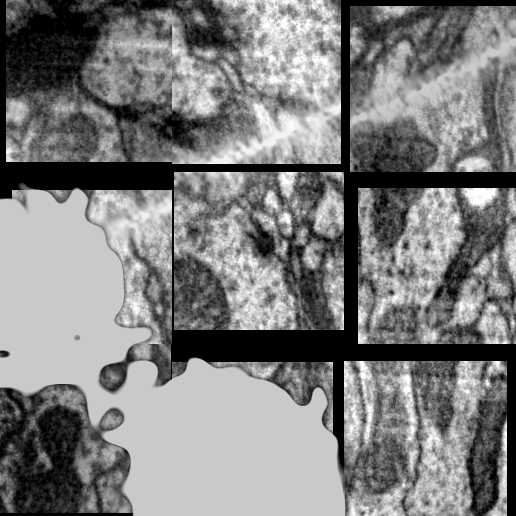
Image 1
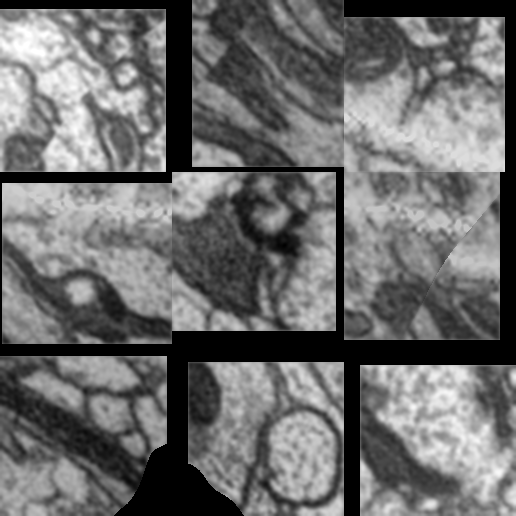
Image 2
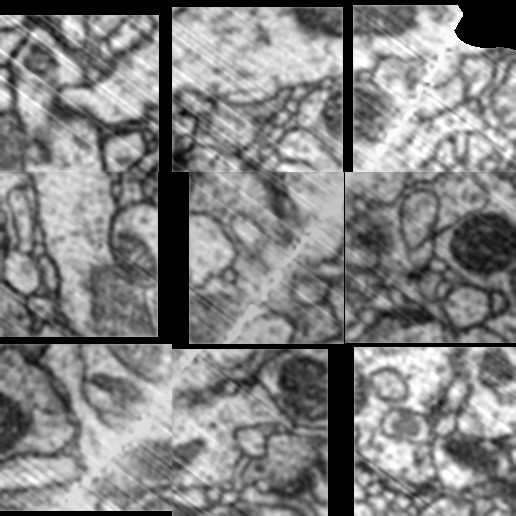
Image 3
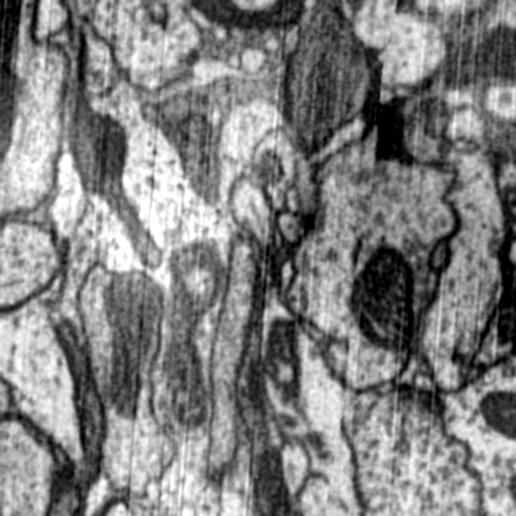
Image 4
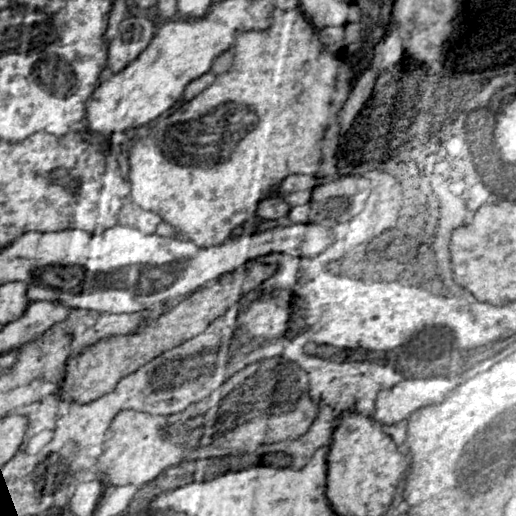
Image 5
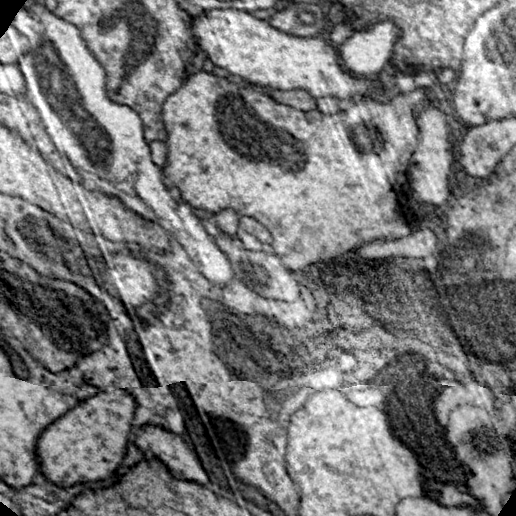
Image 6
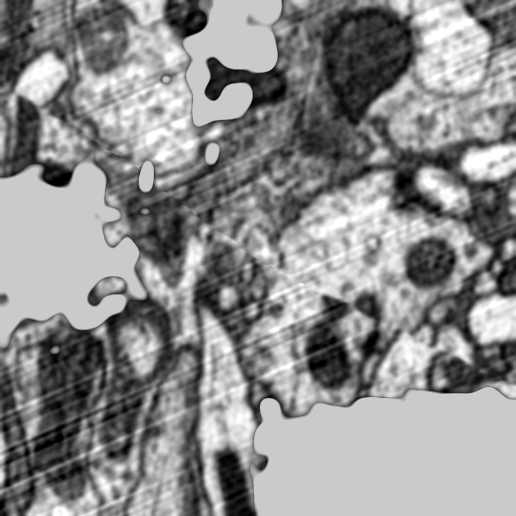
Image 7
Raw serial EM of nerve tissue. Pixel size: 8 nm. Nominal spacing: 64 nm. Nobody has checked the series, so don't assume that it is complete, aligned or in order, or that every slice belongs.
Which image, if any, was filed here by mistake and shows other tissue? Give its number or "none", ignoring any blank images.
3

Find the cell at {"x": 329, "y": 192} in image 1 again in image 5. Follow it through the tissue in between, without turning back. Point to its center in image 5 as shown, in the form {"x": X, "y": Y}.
{"x": 119, "y": 270}

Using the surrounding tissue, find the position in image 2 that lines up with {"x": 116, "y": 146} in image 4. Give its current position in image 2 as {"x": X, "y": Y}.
{"x": 99, "y": 290}

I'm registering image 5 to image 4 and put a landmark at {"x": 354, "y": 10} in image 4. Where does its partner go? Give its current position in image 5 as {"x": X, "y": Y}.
{"x": 448, "y": 62}

